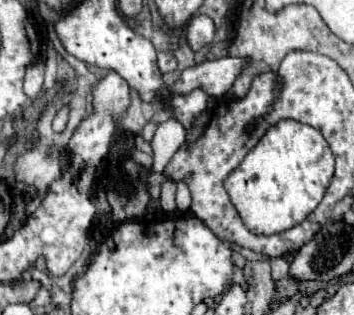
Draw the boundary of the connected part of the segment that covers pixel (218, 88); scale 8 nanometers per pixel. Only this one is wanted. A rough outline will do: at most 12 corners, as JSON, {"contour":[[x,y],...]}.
{"contour":[[227,55],[185,69],[171,89],[223,97],[247,57]]}

